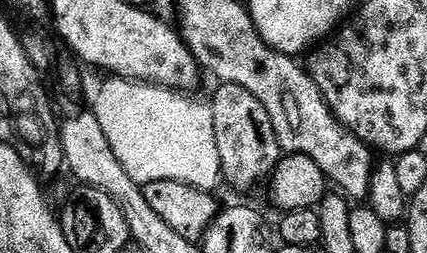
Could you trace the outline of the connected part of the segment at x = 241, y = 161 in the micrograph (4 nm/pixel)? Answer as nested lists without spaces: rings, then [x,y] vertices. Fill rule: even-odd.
[[[220,84],[212,94],[210,109],[216,147],[220,157],[220,172],[223,181],[248,190],[260,177],[267,175],[278,161],[278,147],[272,126],[268,123],[266,112],[250,92],[244,88]]]

